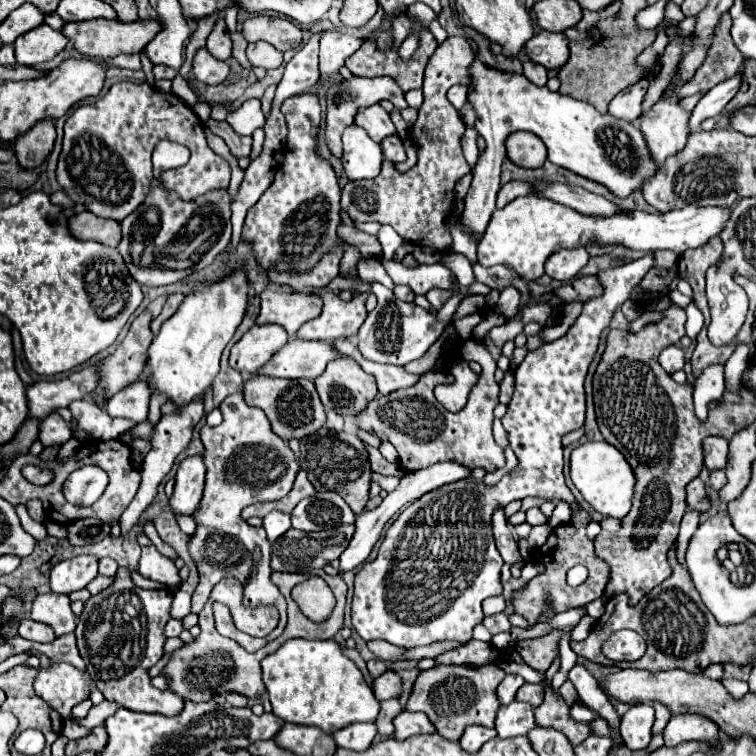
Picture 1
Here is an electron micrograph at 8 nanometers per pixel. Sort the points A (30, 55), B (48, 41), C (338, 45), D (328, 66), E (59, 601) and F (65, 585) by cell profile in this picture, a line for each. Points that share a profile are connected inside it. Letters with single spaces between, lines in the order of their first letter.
A B
C D
E
F

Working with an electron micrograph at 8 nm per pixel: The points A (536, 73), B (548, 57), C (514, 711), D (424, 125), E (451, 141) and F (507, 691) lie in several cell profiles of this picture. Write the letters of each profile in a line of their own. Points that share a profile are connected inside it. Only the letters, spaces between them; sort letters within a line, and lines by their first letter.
A
B
C
D E
F

